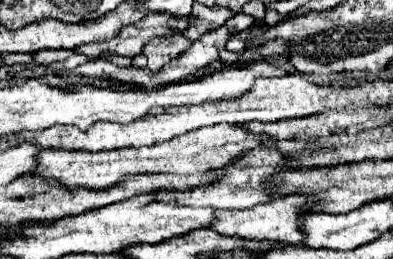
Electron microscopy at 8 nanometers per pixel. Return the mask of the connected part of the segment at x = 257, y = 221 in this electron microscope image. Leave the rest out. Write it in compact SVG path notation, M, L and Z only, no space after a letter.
M289 195L289 199L271 199L267 203L259 203L251 209L237 209L237 211L225 211L225 209L217 209L213 211L213 223L209 225L209 229L213 229L219 235L225 237L241 237L241 239L257 239L257 241L279 241L279 243L301 243L301 231L299 231L299 223L303 219L303 211L301 211L301 203L305 203L305 199L301 199L299 195Z

